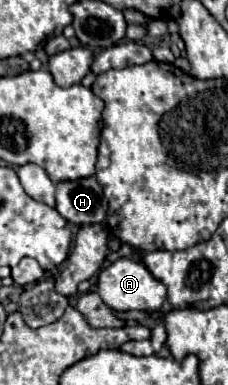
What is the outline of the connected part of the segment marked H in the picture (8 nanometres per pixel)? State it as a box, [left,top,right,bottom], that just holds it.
[55,177,107,223]

